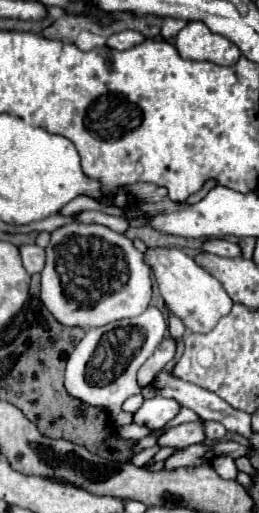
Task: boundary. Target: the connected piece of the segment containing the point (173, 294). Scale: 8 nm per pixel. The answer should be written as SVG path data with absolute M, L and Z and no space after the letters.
M148 248L144 254L146 264L154 272L154 278L158 282L160 294L168 306L170 312L174 312L178 318L182 318L184 326L190 332L210 332L222 316L226 316L232 308L232 300L222 288L222 284L210 276L204 268L200 268L194 258L184 254L178 248Z

